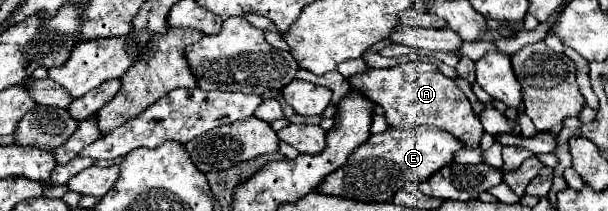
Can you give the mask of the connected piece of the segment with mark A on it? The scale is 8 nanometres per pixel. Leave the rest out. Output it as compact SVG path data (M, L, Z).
M407 62L395 68L369 70L365 74L349 78L349 84L355 90L363 90L367 96L373 98L373 102L377 102L385 110L389 128L409 130L421 124L429 124L453 134L465 144L465 148L477 148L485 132L481 122L475 118L465 92L457 86L455 80L443 76L435 64Z

